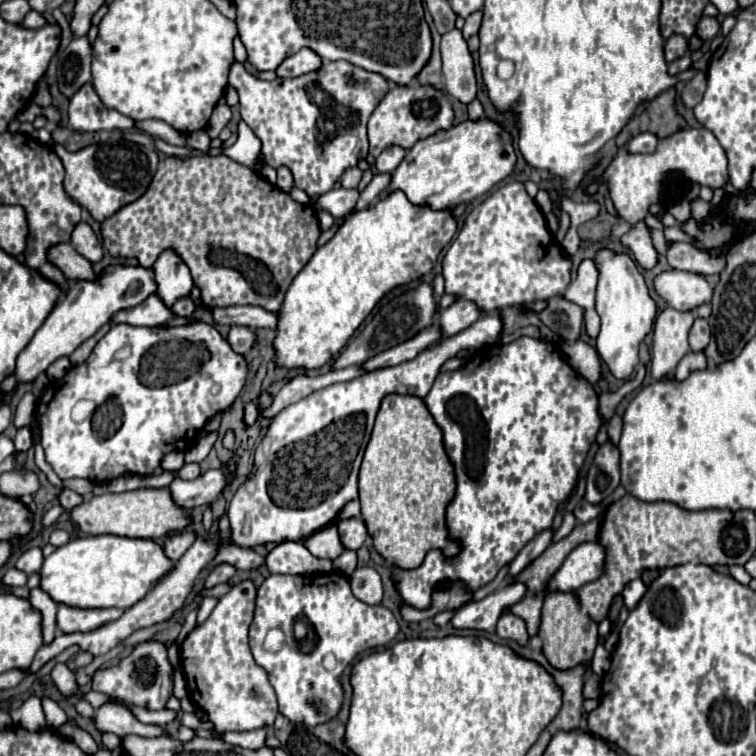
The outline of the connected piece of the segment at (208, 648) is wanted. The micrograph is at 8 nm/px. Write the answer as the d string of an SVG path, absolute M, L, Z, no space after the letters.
M250 580L236 584L220 598L212 614L180 644L180 664L192 702L208 714L216 730L246 732L272 726L278 714L276 694L248 648L248 628L254 616L256 586Z

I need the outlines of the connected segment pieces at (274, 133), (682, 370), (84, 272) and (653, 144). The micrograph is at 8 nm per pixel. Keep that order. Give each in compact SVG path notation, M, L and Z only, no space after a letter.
M346 60L324 62L318 72L302 74L298 78L276 78L274 82L260 80L248 74L242 64L234 62L230 68L230 86L238 92L238 98L242 96L242 120L262 140L262 154L266 164L272 168L290 168L294 176L294 186L304 190L308 196L326 194L328 190L332 190L346 168L356 166L358 160L364 160L368 156L366 122L382 96L386 96L388 92L384 76L362 70Z
M688 352L688 354L680 360L680 364L678 364L678 368L676 368L674 378L676 378L678 382L682 382L682 380L686 380L686 378L688 378L688 374L690 374L690 372L706 370L706 368L708 368L708 364L706 364L706 356L704 356L702 352Z
M58 244L50 248L48 256L50 256L50 262L56 264L70 280L96 280L98 278L98 274L94 274L92 262L80 256L70 244Z
M645 132L632 138L628 143L627 149L630 153L651 154L655 152L657 145L658 138L650 132Z

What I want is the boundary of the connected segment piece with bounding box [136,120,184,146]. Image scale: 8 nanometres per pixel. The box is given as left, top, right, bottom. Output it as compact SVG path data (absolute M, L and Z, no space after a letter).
M142 120L142 122L136 124L136 128L146 132L146 134L150 134L150 136L162 138L168 144L184 146L184 134L180 134L178 130L174 130L170 124L162 122L162 120Z

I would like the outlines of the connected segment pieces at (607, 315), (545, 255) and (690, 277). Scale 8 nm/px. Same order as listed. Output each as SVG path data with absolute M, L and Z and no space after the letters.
M598 250L596 260L600 278L596 290L596 310L600 316L600 332L594 340L596 350L604 364L608 366L610 374L618 380L628 380L638 364L638 352L644 338L652 332L658 306L650 298L646 282L634 264L634 260L626 254L614 254L610 250Z
M508 182L478 204L464 220L456 238L448 244L442 258L442 274L446 280L446 294L462 300L472 300L480 312L496 312L514 304L530 304L530 300L548 300L558 296L570 284L572 260L564 248L550 234L544 214L534 198L528 196L522 182Z
M662 272L654 280L654 286L658 294L680 312L696 310L704 302L710 302L714 294L714 288L706 282L706 278L692 272Z

